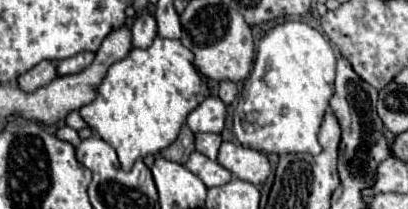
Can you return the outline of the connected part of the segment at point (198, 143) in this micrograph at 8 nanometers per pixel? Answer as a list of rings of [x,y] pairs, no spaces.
[[[209,132],[209,134],[195,134],[195,148],[201,154],[205,154],[207,158],[211,158],[211,160],[217,160],[217,152],[219,152],[221,142],[223,142],[221,134],[213,134],[213,132]]]

